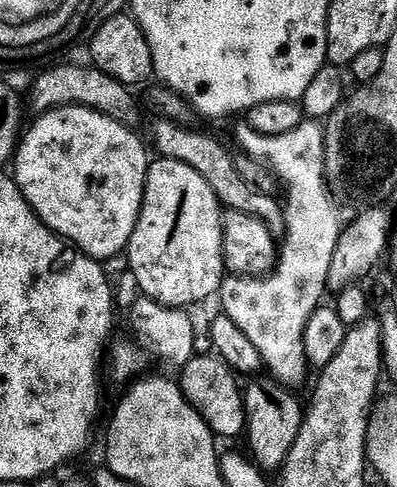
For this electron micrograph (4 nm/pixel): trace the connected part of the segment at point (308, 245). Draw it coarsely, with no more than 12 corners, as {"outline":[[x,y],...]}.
{"outline":[[242,124],[237,142],[285,185],[275,269],[229,276],[223,314],[264,369],[298,388],[307,320],[343,229],[327,130]]}

